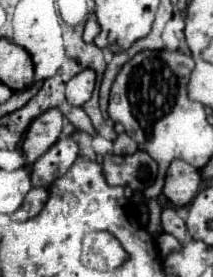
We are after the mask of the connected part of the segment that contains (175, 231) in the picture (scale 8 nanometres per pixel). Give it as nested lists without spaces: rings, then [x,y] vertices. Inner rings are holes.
[[[165,207],[165,209],[163,209],[163,213],[161,213],[161,223],[163,223],[163,231],[165,231],[165,233],[171,233],[171,235],[177,237],[181,243],[185,241],[185,237],[187,237],[185,221],[175,213],[173,207]]]

